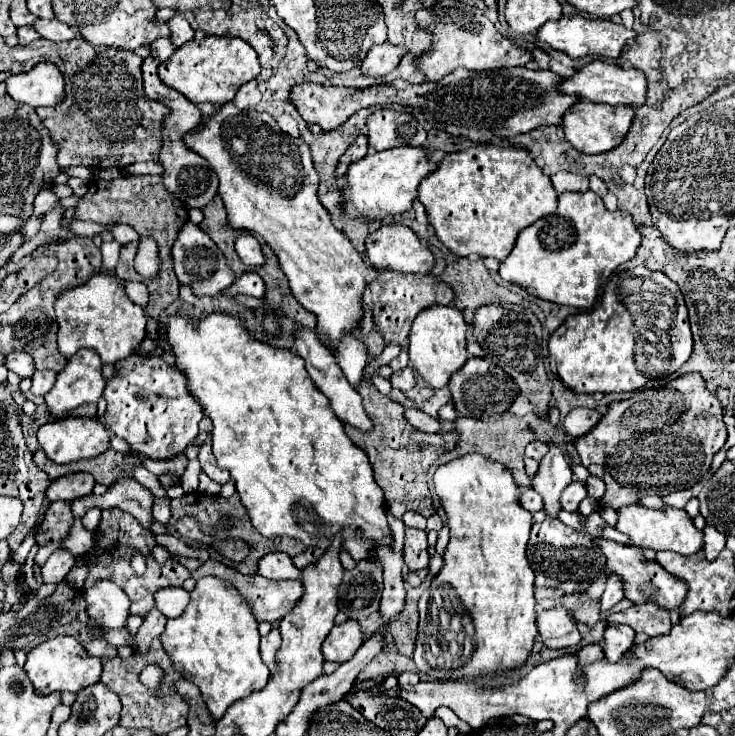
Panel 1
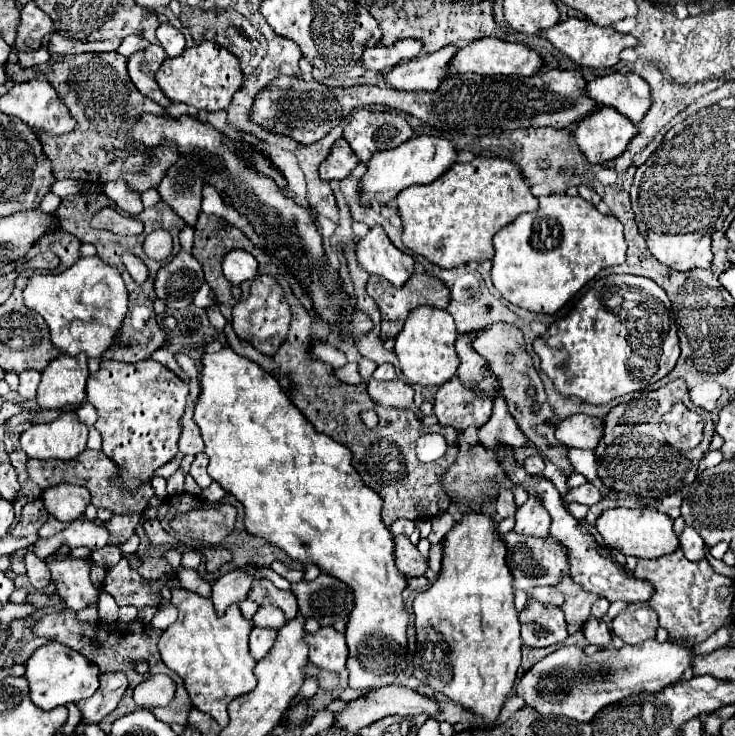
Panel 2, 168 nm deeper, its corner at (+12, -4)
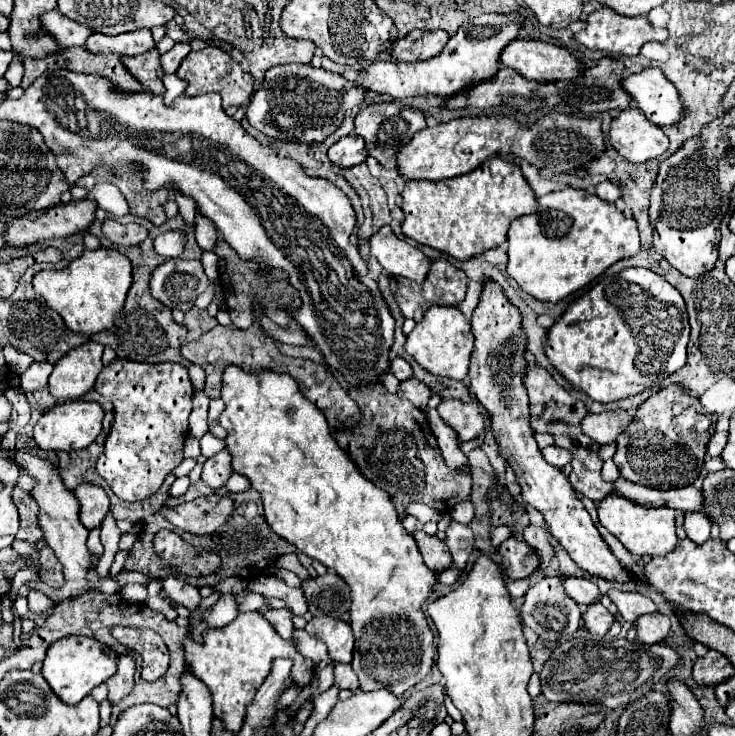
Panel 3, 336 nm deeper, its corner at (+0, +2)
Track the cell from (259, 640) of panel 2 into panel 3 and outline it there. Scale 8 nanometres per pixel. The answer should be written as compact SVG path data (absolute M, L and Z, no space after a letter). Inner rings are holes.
M272 609L272 611L266 611L264 617L272 623L274 631L282 637L282 639L292 639L292 613L288 609Z

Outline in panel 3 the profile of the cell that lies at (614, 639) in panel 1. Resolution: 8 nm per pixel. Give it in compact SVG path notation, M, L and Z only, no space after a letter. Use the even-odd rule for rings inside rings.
M600 603L588 605L588 611L584 613L584 625L592 635L604 637L614 623L614 615L608 613Z

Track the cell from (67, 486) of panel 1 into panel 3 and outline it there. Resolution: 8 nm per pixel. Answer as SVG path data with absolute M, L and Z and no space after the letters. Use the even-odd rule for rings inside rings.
M84 483L72 491L80 503L80 521L86 529L100 527L102 519L108 513L108 495L100 485Z

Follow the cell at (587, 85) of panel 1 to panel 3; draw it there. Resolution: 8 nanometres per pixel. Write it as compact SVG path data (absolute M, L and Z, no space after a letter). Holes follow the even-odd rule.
M644 69L642 73L634 73L622 81L622 89L632 97L648 121L662 127L682 119L678 91L660 69Z

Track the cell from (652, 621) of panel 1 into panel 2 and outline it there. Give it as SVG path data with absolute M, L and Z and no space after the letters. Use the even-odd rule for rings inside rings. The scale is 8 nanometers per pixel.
M630 603L614 621L612 631L624 641L624 643L642 643L648 639L654 639L658 629L658 617L650 609L648 603Z

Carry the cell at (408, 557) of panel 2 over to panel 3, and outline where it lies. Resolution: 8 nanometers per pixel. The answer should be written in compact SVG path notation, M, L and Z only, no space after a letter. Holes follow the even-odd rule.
M416 531L416 535L412 535L412 537L418 543L418 549L422 553L426 567L440 573L452 565L452 559L450 559L450 553L448 553L448 547L444 541L440 541L438 537L430 537L424 531Z

